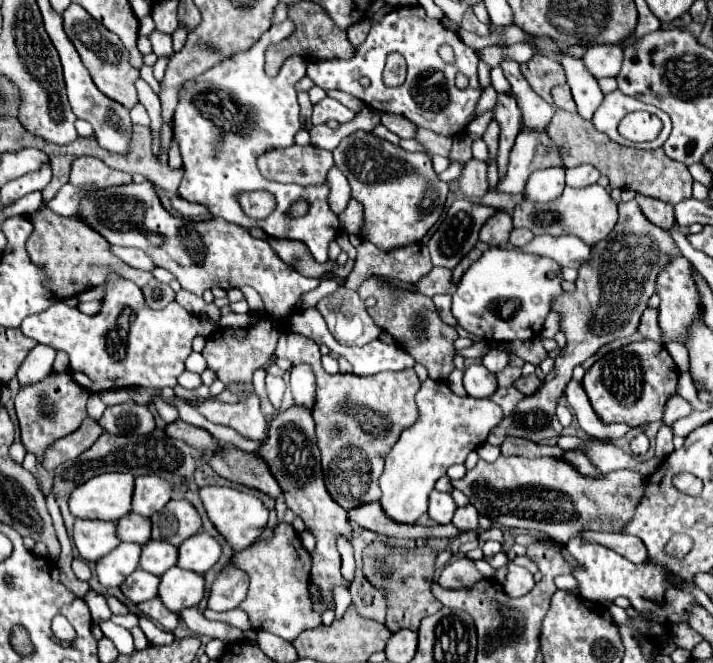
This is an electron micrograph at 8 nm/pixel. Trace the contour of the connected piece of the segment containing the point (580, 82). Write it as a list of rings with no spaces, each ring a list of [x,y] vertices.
[[[557,53],[555,57],[565,67],[567,83],[569,83],[573,99],[577,103],[577,113],[583,119],[591,121],[595,109],[603,101],[603,93],[601,93],[601,89],[597,85],[597,79],[593,75],[589,75],[589,71],[585,71],[585,65],[581,63],[581,59],[571,57],[569,53]]]

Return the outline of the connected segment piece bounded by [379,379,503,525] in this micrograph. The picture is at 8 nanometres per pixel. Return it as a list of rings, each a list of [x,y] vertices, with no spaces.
[[[427,379],[417,393],[419,421],[405,429],[385,457],[385,471],[379,479],[383,491],[379,503],[383,513],[395,523],[413,525],[427,513],[427,499],[439,477],[447,473],[451,465],[465,463],[465,457],[485,443],[489,431],[503,419],[503,411],[491,399],[473,399],[455,395],[447,383]]]

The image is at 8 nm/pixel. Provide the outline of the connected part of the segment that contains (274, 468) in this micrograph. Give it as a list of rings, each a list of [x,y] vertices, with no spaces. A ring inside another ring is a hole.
[[[261,397],[261,409],[263,415],[269,417],[269,435],[263,439],[261,447],[255,451],[265,463],[269,463],[271,475],[277,479],[277,483],[283,489],[283,497],[287,507],[291,507],[297,517],[303,519],[305,529],[315,535],[317,545],[311,551],[313,557],[313,567],[311,567],[311,577],[317,581],[317,587],[321,589],[321,595],[333,603],[331,589],[335,585],[345,585],[347,581],[341,575],[341,553],[337,549],[337,539],[353,537],[351,523],[345,515],[345,509],[333,501],[329,491],[325,489],[323,481],[323,471],[321,471],[321,451],[317,445],[317,435],[315,435],[315,421],[311,417],[311,411],[303,405],[293,405],[287,411],[275,411],[275,407],[269,403],[269,399]]]

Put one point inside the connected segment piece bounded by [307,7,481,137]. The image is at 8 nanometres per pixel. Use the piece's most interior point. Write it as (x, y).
(429, 97)

